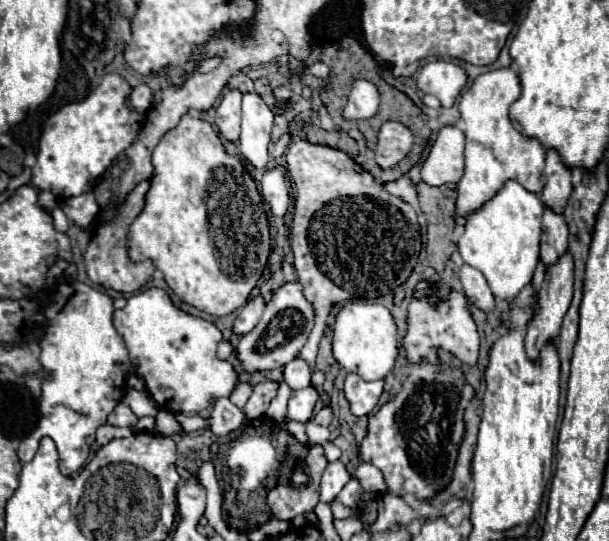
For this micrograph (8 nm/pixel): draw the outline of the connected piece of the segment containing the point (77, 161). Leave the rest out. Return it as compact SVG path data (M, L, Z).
M106 74L86 100L68 104L46 120L38 144L38 162L32 168L34 188L48 190L62 202L96 186L96 180L110 168L112 160L136 140L142 128L140 114L124 106L130 90L122 76Z

